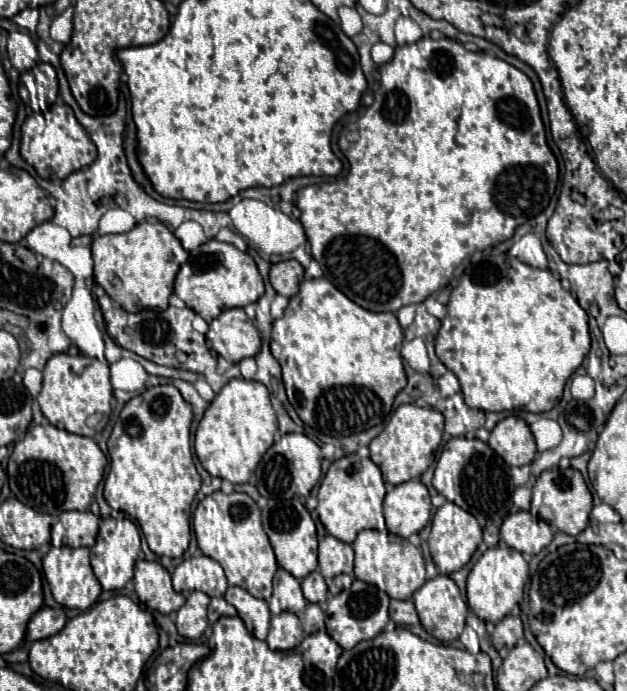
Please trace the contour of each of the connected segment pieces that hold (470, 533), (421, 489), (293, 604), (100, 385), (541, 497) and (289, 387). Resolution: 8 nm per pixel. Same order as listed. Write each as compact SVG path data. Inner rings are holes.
M444 503L442 507L438 507L432 519L432 531L428 537L428 545L430 545L430 555L436 567L440 569L440 573L448 575L452 571L462 569L470 561L472 553L476 551L480 543L482 543L482 527L478 525L474 515L470 515L456 503Z
M420 479L390 487L384 497L384 519L390 533L410 537L430 519L432 503L428 489Z
M278 567L274 575L274 593L270 597L270 611L278 615L280 611L292 611L294 615L302 615L306 607L306 599L300 589L300 581L292 577L286 569Z
M56 353L48 359L44 367L44 385L38 395L38 405L44 417L60 429L66 429L76 435L92 437L96 433L94 427L88 425L88 417L100 413L102 417L110 415L112 405L112 385L110 371L106 361L98 361L86 355L68 355Z
M548 469L544 471L534 487L532 487L532 509L530 513L548 521L552 529L564 531L568 535L578 535L588 527L590 521L590 511L592 511L592 493L578 469Z
M304 279L300 293L294 295L280 319L272 325L270 351L282 367L282 381L288 401L298 417L316 431L330 437L346 437L384 423L392 411L394 397L406 387L406 371L400 355L404 333L394 313L366 311L344 293L340 293L328 279Z

